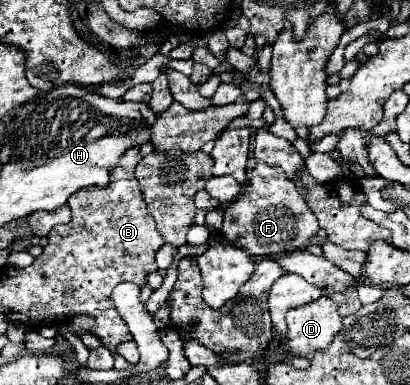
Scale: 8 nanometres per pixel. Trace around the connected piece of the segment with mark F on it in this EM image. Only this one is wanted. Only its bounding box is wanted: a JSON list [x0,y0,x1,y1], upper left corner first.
[222,162,320,258]

